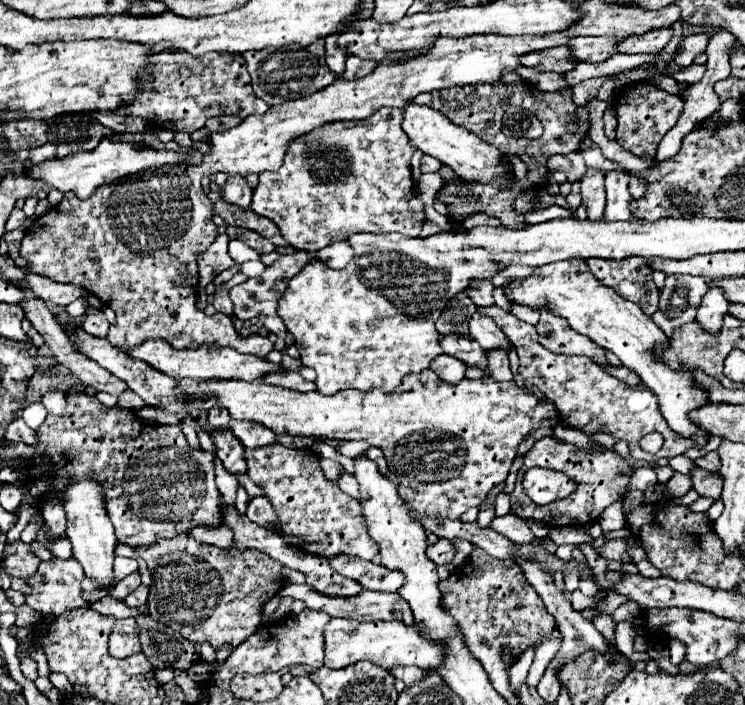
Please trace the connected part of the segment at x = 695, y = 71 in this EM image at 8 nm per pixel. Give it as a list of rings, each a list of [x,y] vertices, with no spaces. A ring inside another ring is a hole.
[[[692,64],[690,68],[674,72],[668,68],[665,68],[662,72],[663,75],[673,77],[677,82],[687,82],[689,84],[697,83],[701,80],[705,73],[705,65]]]

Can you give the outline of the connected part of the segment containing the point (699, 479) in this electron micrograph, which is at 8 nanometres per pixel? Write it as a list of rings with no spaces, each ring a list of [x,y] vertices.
[[[695,467],[691,471],[691,477],[693,477],[693,489],[701,497],[711,497],[715,501],[721,497],[721,475],[719,473],[709,473],[701,467]]]

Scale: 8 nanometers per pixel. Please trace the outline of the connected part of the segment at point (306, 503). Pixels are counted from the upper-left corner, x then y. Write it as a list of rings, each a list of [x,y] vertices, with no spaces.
[[[273,443],[261,449],[245,449],[245,461],[247,475],[263,487],[267,499],[279,515],[281,535],[291,545],[321,557],[345,553],[369,561],[379,553],[379,545],[365,529],[361,503],[343,493],[337,483],[325,479],[313,449],[287,449]]]

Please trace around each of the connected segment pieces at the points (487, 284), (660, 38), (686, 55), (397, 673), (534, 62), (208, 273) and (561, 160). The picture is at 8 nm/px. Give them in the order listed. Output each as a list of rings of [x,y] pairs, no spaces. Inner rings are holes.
[[[473,281],[473,285],[469,287],[467,295],[471,297],[471,301],[477,305],[477,307],[489,307],[489,305],[495,305],[495,299],[493,299],[493,283],[491,281]]]
[[[655,29],[617,41],[617,53],[659,53],[673,37],[673,29]]]
[[[691,35],[691,37],[685,37],[681,41],[681,47],[679,47],[679,55],[675,57],[675,65],[677,67],[689,67],[693,63],[693,59],[705,51],[705,45],[707,45],[709,37],[707,35]]]
[[[397,667],[397,669],[391,669],[391,673],[395,679],[405,681],[407,687],[425,677],[425,669],[417,669],[417,667]]]
[[[561,45],[561,47],[545,49],[545,51],[541,51],[541,53],[527,53],[525,57],[521,57],[521,65],[525,65],[525,67],[535,67],[535,69],[539,69],[539,71],[567,73],[567,71],[571,71],[577,63],[573,61],[569,47]]]
[[[223,233],[215,239],[215,243],[201,255],[199,259],[199,285],[207,287],[215,275],[219,275],[223,269],[229,269],[235,265],[235,261],[227,253],[227,241],[229,237]]]
[[[571,153],[571,155],[563,155],[563,157],[551,157],[547,161],[547,169],[553,171],[563,171],[567,175],[567,181],[579,181],[579,177],[587,171],[585,161],[581,157],[581,153]]]

